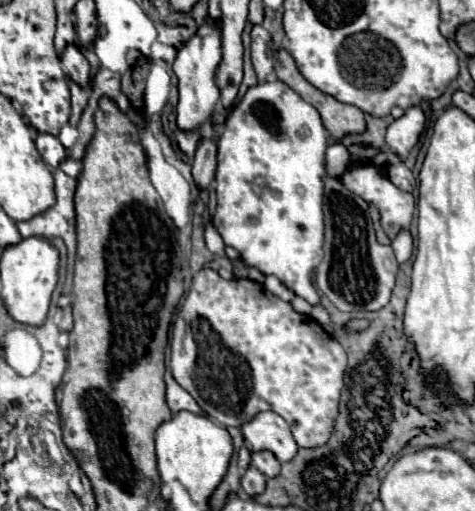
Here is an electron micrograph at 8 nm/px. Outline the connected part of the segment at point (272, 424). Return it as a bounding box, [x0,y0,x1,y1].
[241,411,299,463]

